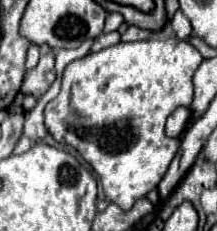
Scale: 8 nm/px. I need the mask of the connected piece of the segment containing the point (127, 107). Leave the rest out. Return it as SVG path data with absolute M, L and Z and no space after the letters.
M174 33L166 37L150 37L146 41L120 41L102 51L88 53L86 57L66 65L60 95L44 109L46 127L58 143L74 147L86 159L86 163L100 177L104 195L120 209L128 211L140 197L146 197L154 187L158 187L178 153L180 137L166 135L166 119L178 107L192 105L192 75L200 63L200 51L188 41L180 41Z

